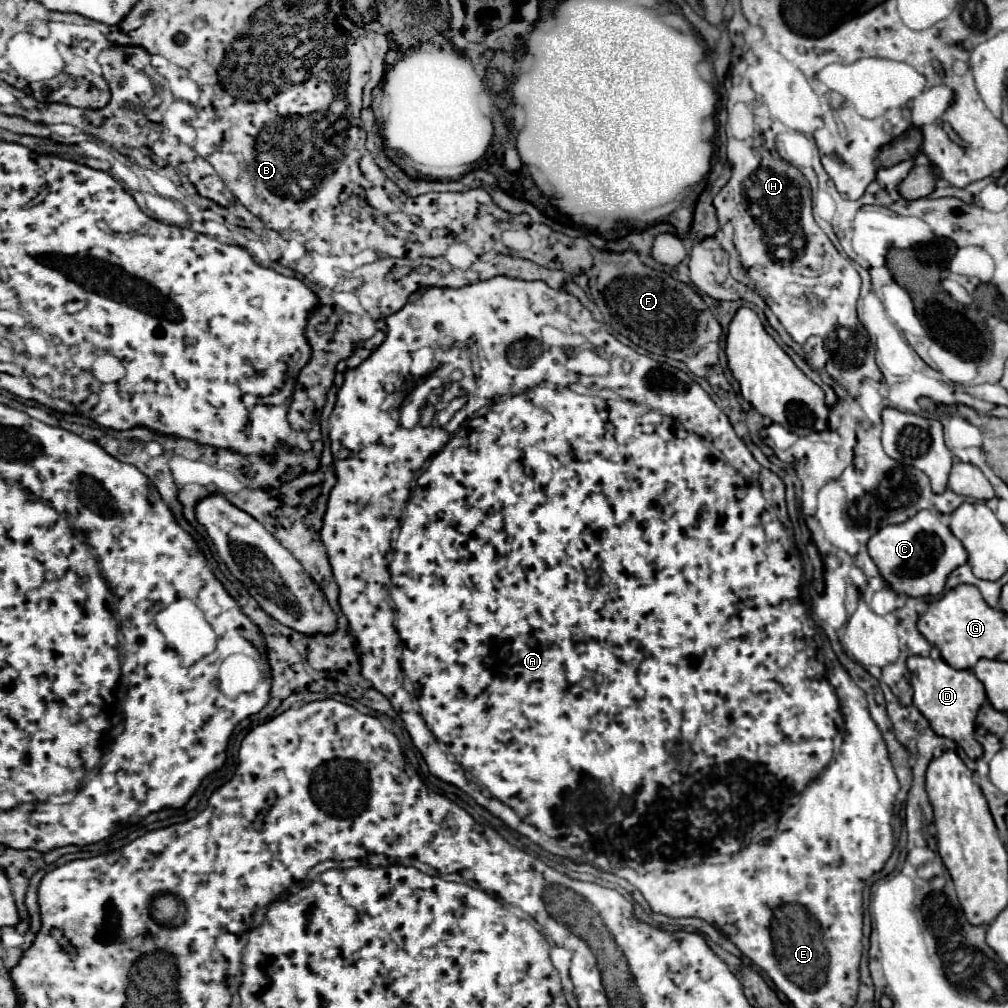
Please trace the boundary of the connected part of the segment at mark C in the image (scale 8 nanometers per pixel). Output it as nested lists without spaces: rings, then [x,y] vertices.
[[[920,511],[916,517],[900,525],[880,529],[874,537],[870,537],[868,553],[888,587],[906,597],[928,597],[942,593],[946,577],[968,559],[964,545],[952,535],[946,521],[932,511]]]

